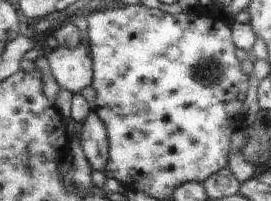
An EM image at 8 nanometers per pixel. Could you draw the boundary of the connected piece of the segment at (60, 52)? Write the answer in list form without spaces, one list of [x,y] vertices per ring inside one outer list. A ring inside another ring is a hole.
[[[80,43],[74,48],[60,47],[45,52],[51,74],[57,84],[71,94],[78,94],[93,83],[94,63],[90,47]]]

